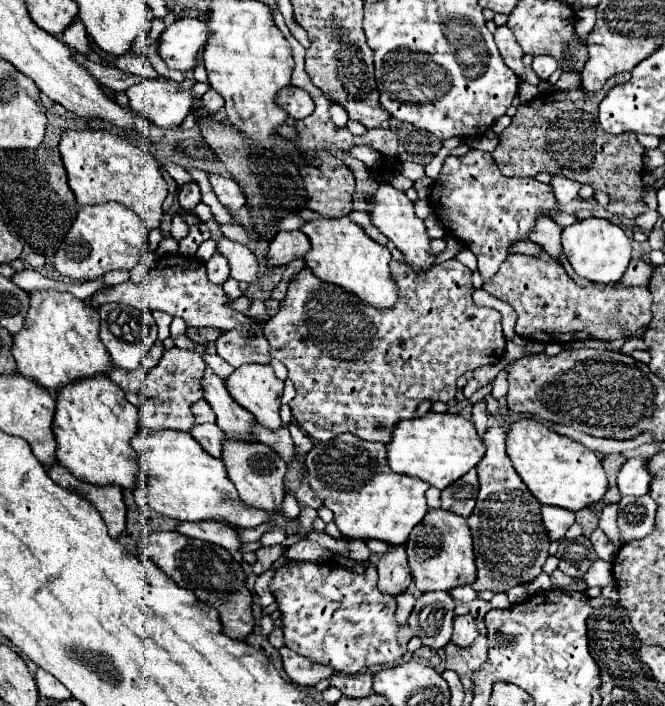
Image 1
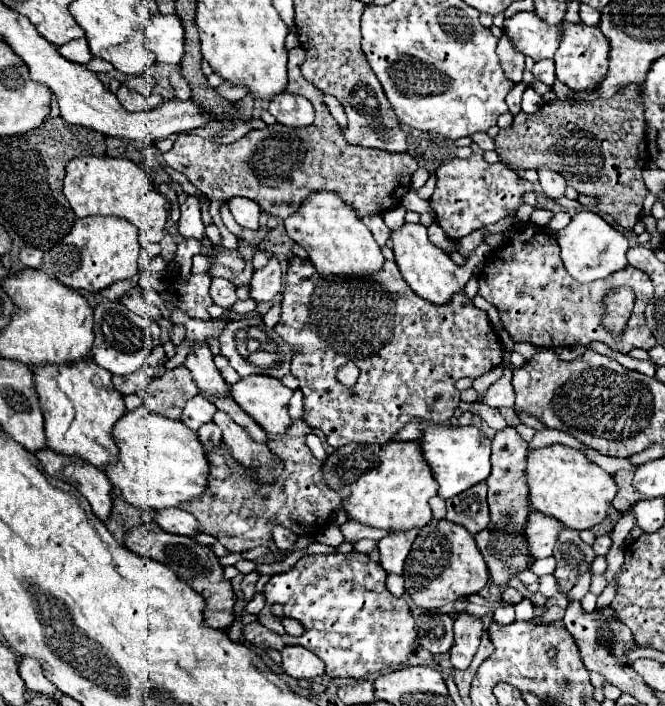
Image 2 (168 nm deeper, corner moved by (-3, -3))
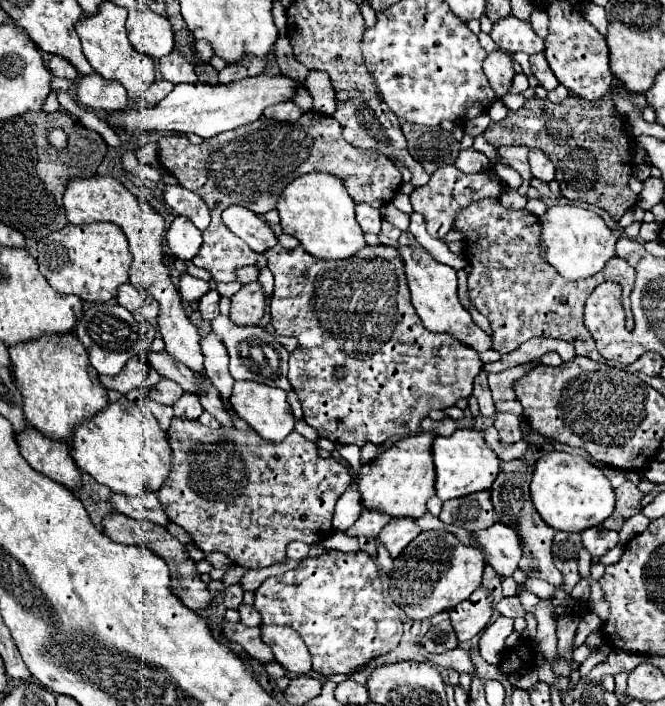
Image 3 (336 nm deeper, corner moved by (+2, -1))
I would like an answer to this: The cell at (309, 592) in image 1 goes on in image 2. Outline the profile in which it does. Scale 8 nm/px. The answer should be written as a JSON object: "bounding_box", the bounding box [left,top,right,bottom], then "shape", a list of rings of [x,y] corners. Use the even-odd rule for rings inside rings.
{"bounding_box":[258,551,416,679],"shape":[[[350,551],[348,555],[344,553],[332,553],[332,555],[304,555],[292,569],[286,573],[274,575],[266,587],[266,607],[258,613],[258,621],[278,633],[286,643],[292,645],[302,645],[314,651],[326,665],[326,675],[330,677],[346,677],[346,679],[360,679],[368,673],[376,671],[386,671],[386,669],[398,669],[404,665],[414,651],[414,639],[416,639],[416,629],[414,629],[414,617],[412,611],[406,603],[406,599],[394,597],[386,589],[386,571],[368,559],[368,555]],[[280,605],[282,615],[274,615],[272,607]],[[282,617],[292,617],[298,619],[304,625],[304,633],[294,639],[286,633],[282,633]]]}

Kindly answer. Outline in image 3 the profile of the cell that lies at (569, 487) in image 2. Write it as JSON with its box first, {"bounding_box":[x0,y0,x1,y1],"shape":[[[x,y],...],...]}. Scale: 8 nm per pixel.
{"bounding_box":[531,451,615,533],"shape":[[[551,451],[547,457],[535,463],[531,497],[547,525],[569,533],[581,533],[589,527],[601,525],[607,517],[613,515],[615,509],[615,493],[603,471],[593,467],[587,459],[563,451]]]}

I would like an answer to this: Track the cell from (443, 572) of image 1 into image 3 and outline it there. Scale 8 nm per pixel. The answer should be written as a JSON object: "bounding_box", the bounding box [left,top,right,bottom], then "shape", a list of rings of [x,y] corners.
{"bounding_box":[387,531,485,621],"shape":[[[425,531],[393,559],[393,569],[387,573],[389,595],[409,619],[425,621],[465,601],[481,585],[483,567],[485,559],[477,547],[463,545],[447,531]]]}

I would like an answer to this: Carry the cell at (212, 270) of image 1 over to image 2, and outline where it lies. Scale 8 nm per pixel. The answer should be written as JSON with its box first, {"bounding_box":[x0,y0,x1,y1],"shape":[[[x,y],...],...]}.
{"bounding_box":[210,277,238,307],"shape":[[[212,277],[212,285],[210,285],[210,295],[214,299],[216,305],[220,307],[230,307],[232,303],[238,301],[236,297],[236,285],[224,277]]]}

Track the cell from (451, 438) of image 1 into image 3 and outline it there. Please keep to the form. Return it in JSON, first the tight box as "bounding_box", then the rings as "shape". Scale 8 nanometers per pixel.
{"bounding_box":[433,429,499,501],"shape":[[[457,429],[449,437],[437,437],[433,443],[433,459],[437,469],[437,497],[441,501],[465,497],[477,491],[491,489],[497,473],[499,473],[499,459],[493,449],[485,443],[483,433],[473,429]]]}

